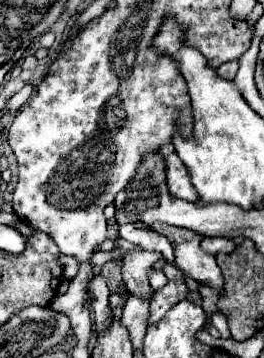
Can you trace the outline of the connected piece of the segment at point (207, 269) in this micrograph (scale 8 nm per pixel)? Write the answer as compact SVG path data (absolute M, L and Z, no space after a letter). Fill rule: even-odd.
M133 223L135 227L149 227L151 231L157 231L161 235L165 235L175 251L175 265L191 279L195 279L197 283L203 283L211 289L223 289L223 273L215 261L213 255L201 251L199 241L201 237L195 231L185 231L181 227L171 227L165 223L153 223L153 225L145 225L145 223Z

